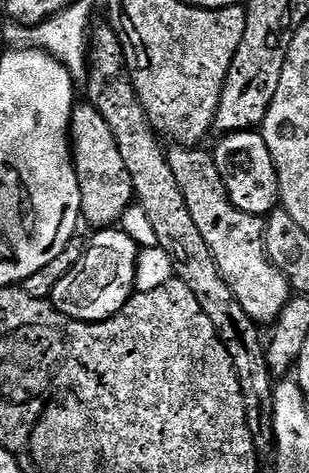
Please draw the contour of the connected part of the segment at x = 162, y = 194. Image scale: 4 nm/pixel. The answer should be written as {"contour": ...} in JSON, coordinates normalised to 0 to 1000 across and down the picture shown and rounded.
{"contour":[[[314,47],[285,70],[282,216],[294,218],[298,228],[317,239],[330,239],[343,264],[356,264],[369,281],[382,323],[395,323],[395,340],[408,340],[408,357],[421,366],[427,410],[447,438],[453,429],[453,446],[466,452],[495,501],[505,503],[495,505],[502,520],[521,522],[547,537],[560,556],[560,584],[583,590],[589,603],[615,611],[615,619],[628,619],[641,645],[654,645],[654,662],[680,670],[693,704],[706,704],[731,746],[744,746],[770,814],[783,814],[783,848],[796,848],[796,890],[806,892],[816,930],[832,953],[854,958],[854,951],[864,945],[871,951],[887,937],[887,791],[867,774],[858,719],[841,719],[845,693],[803,668],[796,653],[770,645],[744,603],[731,603],[693,552],[693,535],[680,535],[680,518],[667,518],[641,476],[628,476],[628,459],[615,459],[615,442],[602,442],[602,416],[589,416],[589,400],[576,400],[576,374],[563,374],[544,347],[534,304],[515,302],[521,296],[511,292],[511,279],[466,237],[447,197],[434,188],[427,159],[411,146],[401,99],[388,91],[388,72],[362,59],[359,47],[333,47]]]}

